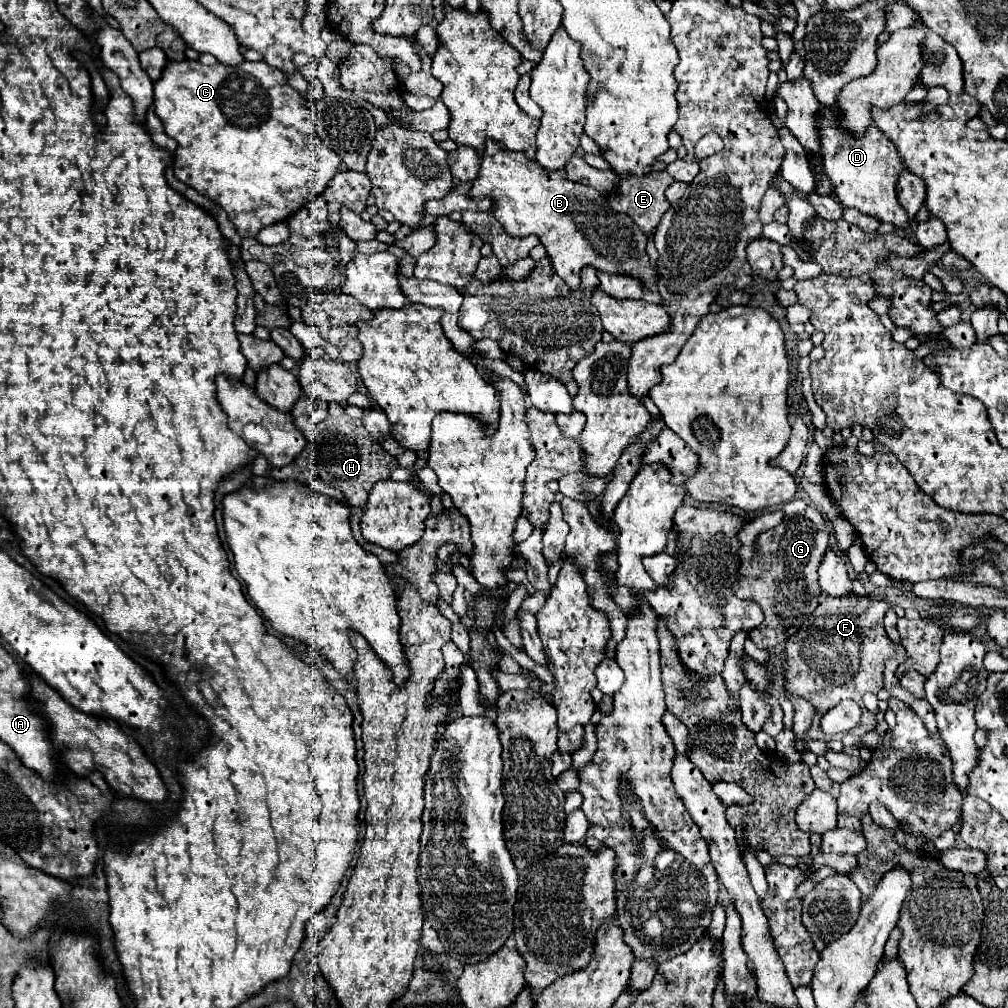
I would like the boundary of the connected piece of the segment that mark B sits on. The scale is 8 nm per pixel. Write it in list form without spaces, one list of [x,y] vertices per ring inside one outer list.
[[[486,140],[470,196],[490,198],[494,202],[494,218],[510,236],[522,238],[536,234],[546,246],[556,274],[566,280],[568,286],[576,288],[580,284],[580,268],[590,264],[602,272],[630,274],[654,290],[656,268],[650,266],[644,252],[648,242],[644,232],[626,214],[614,212],[594,188],[566,180],[566,170],[550,172],[536,160],[526,158],[524,152],[510,152],[496,140]]]

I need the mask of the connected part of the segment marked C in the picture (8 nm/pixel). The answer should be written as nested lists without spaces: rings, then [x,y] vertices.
[[[198,60],[166,62],[166,66],[162,70],[162,78],[158,82],[154,82],[154,112],[164,122],[166,134],[172,136],[178,142],[176,158],[174,158],[174,174],[176,174],[176,178],[180,182],[192,186],[198,194],[204,194],[210,200],[214,200],[216,204],[220,204],[226,210],[228,218],[232,220],[232,224],[236,226],[236,230],[238,230],[238,234],[242,238],[256,238],[258,232],[264,226],[270,226],[270,224],[276,224],[276,222],[282,222],[282,220],[290,218],[296,210],[300,210],[302,206],[306,206],[314,196],[322,194],[328,188],[330,180],[338,172],[338,166],[342,164],[342,160],[338,158],[338,154],[334,154],[334,150],[326,148],[322,144],[322,140],[318,138],[318,134],[314,130],[314,112],[306,106],[306,100],[308,100],[308,96],[304,92],[292,88],[288,84],[288,76],[282,70],[272,68],[266,62],[242,62],[238,66],[222,66],[222,64],[204,66]]]

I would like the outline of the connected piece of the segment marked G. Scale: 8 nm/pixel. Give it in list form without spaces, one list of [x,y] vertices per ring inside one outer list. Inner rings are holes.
[[[806,510],[798,516],[786,516],[782,524],[758,536],[760,550],[748,566],[740,566],[740,582],[734,586],[738,598],[758,602],[764,612],[764,622],[750,632],[758,648],[786,642],[820,604],[818,566],[830,546],[830,532],[832,524],[818,510]]]

